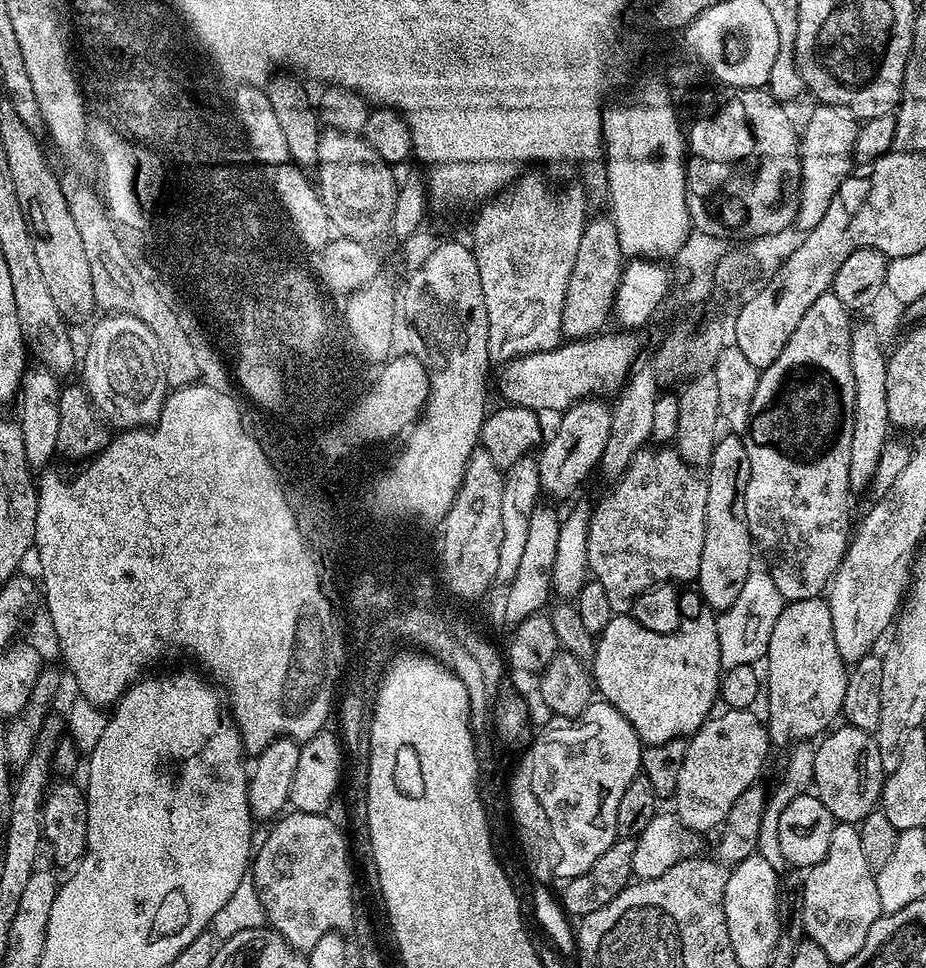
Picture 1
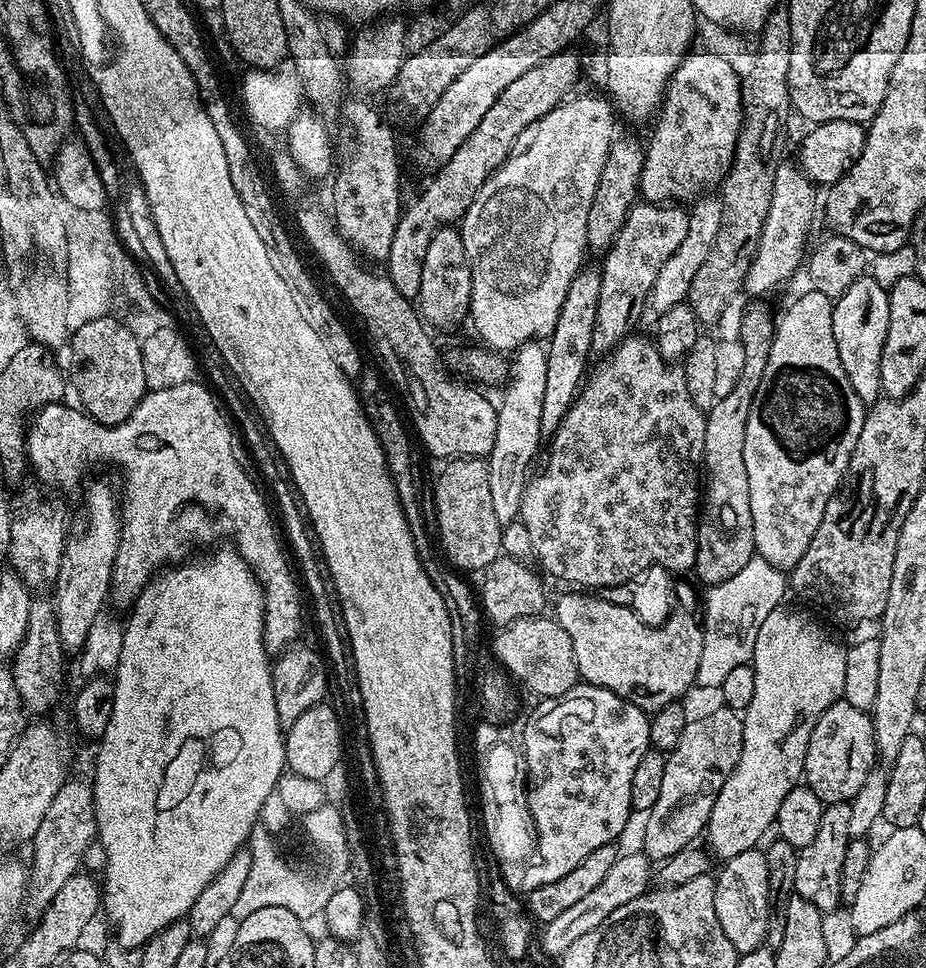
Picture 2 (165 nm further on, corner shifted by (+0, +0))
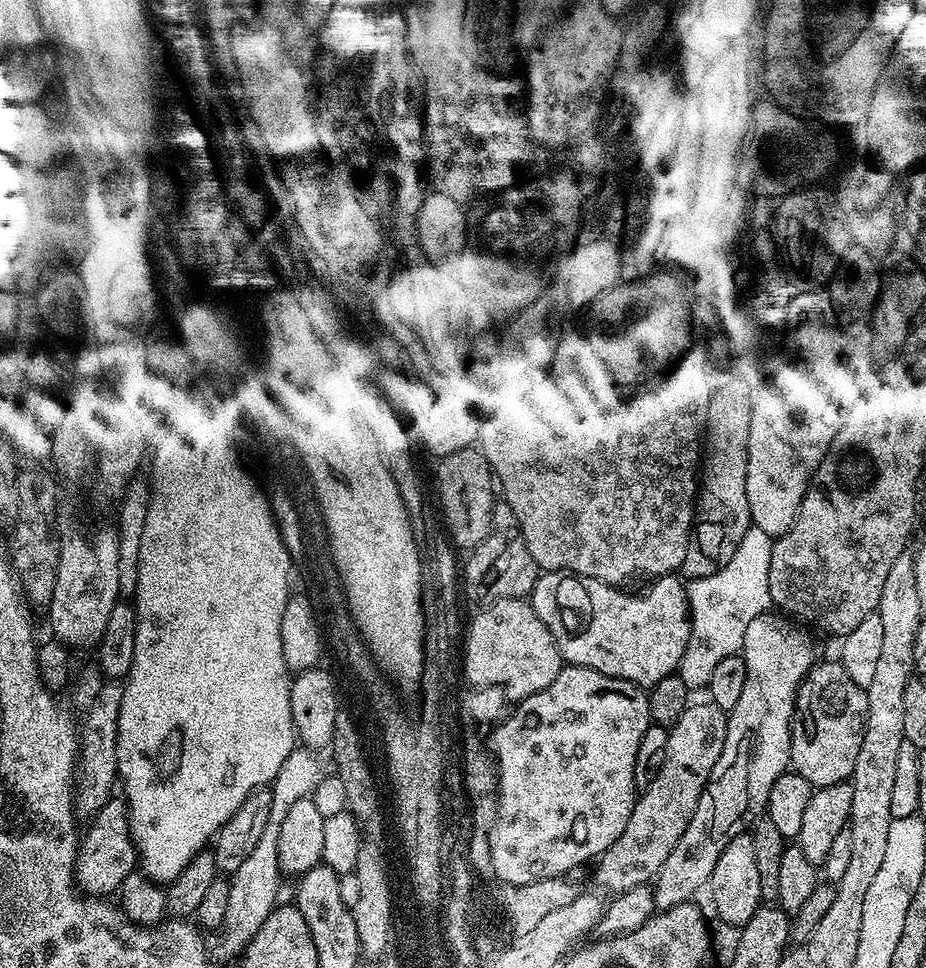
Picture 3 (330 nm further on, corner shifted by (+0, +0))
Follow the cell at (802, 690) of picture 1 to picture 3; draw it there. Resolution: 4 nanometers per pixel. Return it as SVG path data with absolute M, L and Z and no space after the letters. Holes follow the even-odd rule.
M776 610L758 614L758 618L754 618L754 622L746 626L746 638L742 649L746 662L746 687L738 697L738 706L734 706L728 713L726 742L722 746L718 762L714 762L714 770L702 790L702 798L698 798L698 806L686 830L682 830L678 846L670 850L670 858L662 862L659 872L654 877L652 894L657 909L673 908L675 904L691 901L695 897L692 895L703 884L705 887L711 881L714 866L718 863L722 850L726 850L726 846L730 846L734 838L745 835L752 825L765 815L770 798L770 786L774 786L774 782L781 774L789 771L792 758L792 717L796 714L796 695L800 683L808 677L809 670L818 660L816 648L803 630L805 631L799 623L793 622L787 615Z

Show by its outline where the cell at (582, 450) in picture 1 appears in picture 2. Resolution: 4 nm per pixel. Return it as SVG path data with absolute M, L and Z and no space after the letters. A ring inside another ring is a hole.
M637 202L633 204L632 209L626 214L626 222L622 222L622 230L618 230L618 238L614 238L614 242L610 245L607 252L603 253L602 267L600 268L600 293L598 294L598 314L594 322L594 338L592 339L592 351L596 354L608 354L612 349L633 331L632 328L637 323L641 323L644 314L644 303L650 294L650 286L654 286L654 278L658 278L658 270L662 270L666 258L670 258L670 254L674 254L674 250L678 250L678 246L682 246L682 238L686 238L686 230L688 229L688 212L685 209L680 209L680 206L669 206L667 203L652 204L645 202Z

